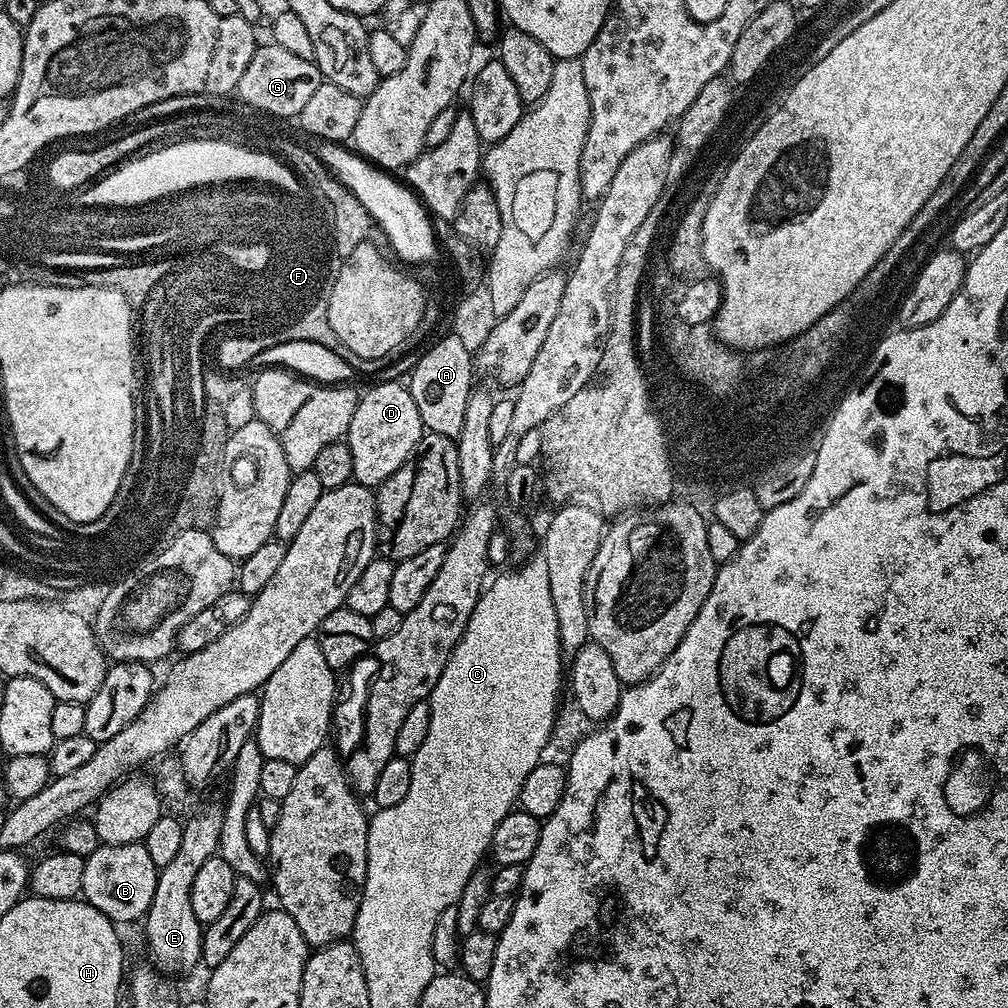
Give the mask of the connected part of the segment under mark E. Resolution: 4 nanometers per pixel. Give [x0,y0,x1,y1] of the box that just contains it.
[142,803,223,978]

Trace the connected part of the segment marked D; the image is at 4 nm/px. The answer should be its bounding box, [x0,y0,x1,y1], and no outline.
[346,381,426,490]

